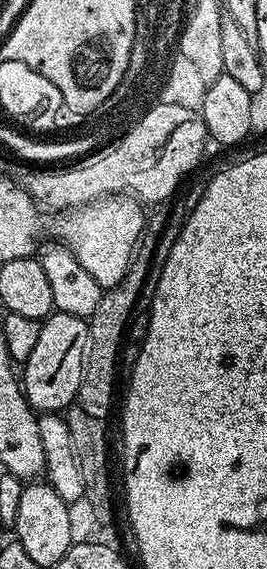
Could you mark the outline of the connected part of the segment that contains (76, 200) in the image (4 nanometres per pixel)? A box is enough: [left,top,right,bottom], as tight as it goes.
[17,100,208,212]

